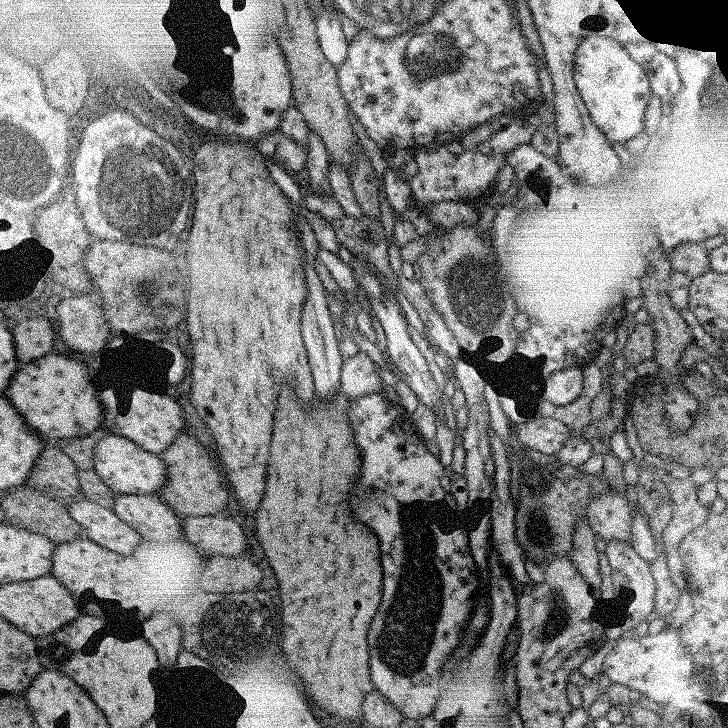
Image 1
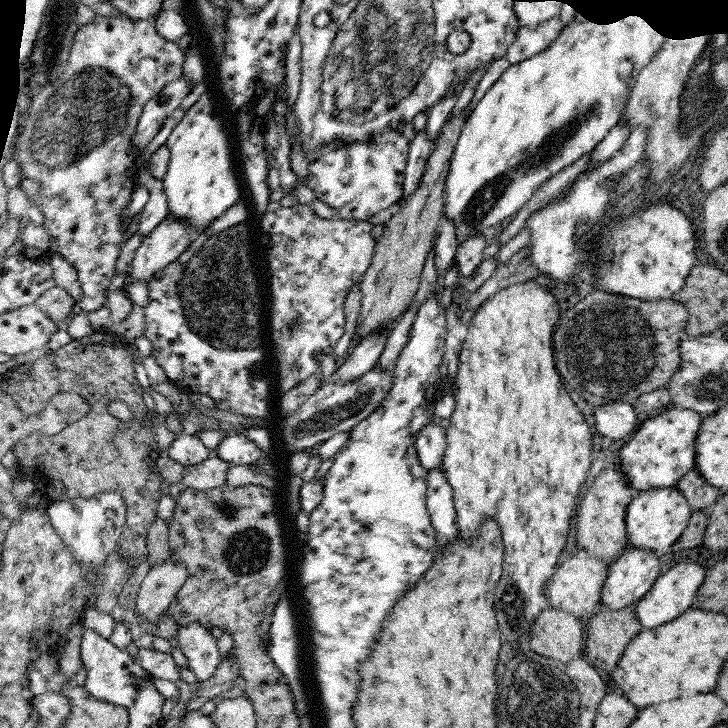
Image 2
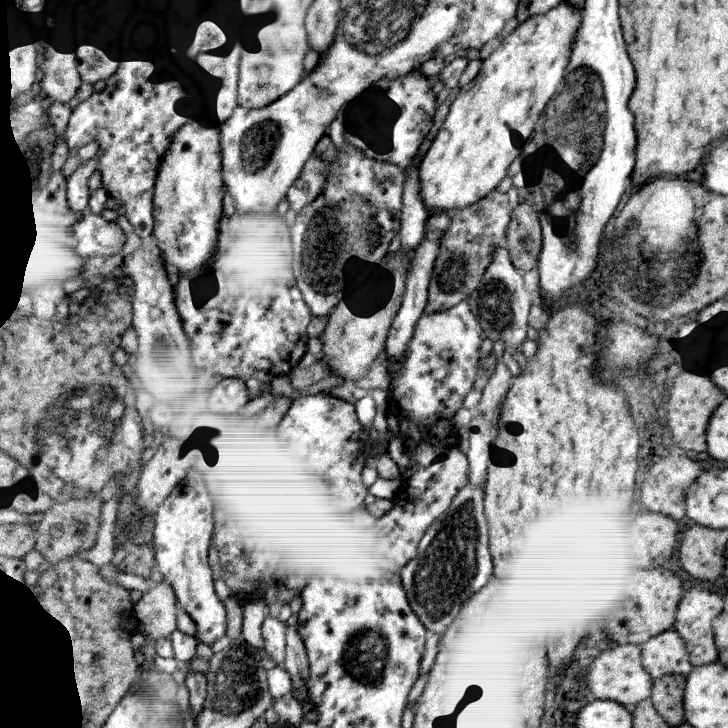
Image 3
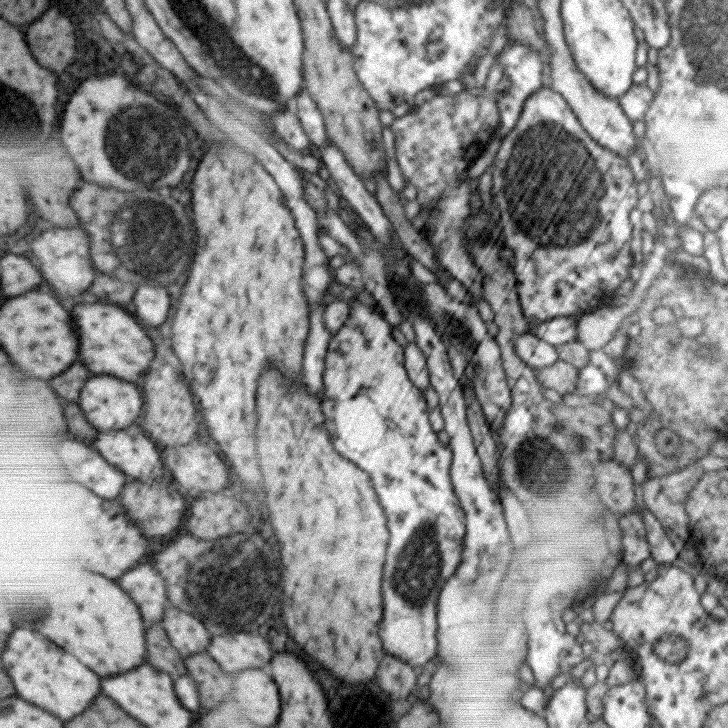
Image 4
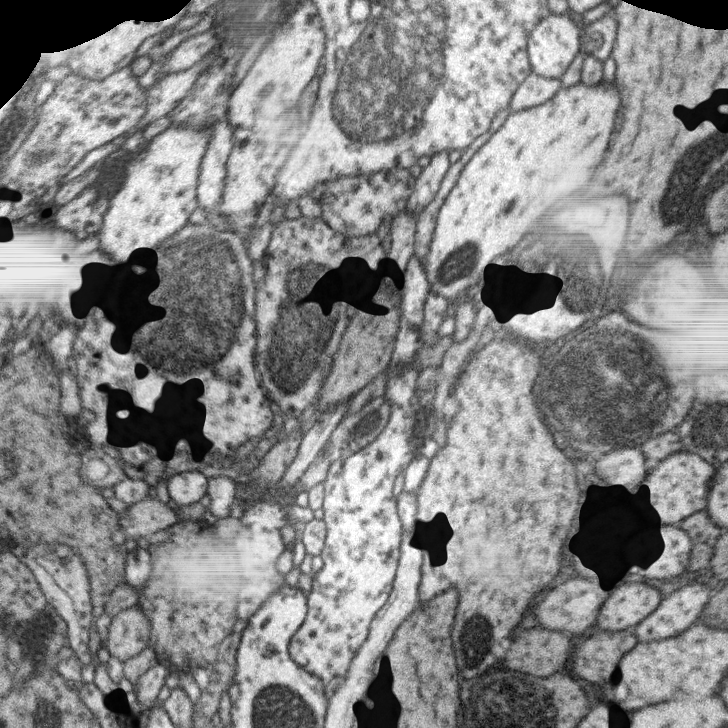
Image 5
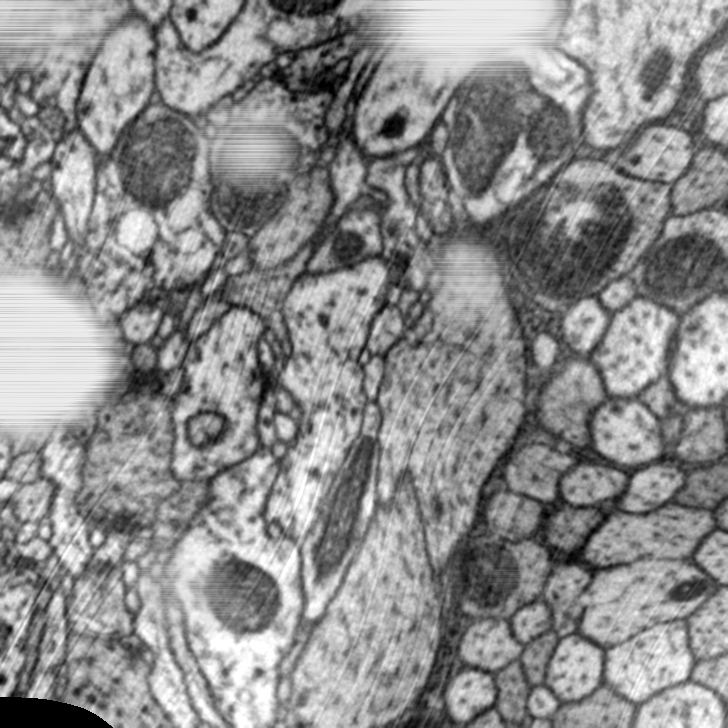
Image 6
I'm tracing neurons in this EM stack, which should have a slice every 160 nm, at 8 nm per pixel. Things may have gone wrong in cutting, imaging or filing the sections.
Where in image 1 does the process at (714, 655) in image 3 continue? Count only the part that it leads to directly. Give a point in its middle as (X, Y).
(160, 630)

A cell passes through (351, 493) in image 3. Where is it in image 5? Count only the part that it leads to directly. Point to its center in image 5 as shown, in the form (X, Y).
(260, 544)

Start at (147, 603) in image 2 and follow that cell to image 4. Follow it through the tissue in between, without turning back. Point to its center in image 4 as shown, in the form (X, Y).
(614, 485)

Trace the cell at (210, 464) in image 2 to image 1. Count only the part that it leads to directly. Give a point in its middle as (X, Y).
(546, 436)

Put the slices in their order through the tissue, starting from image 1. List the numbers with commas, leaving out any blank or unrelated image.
1, 4, 2, 5, 6, 3

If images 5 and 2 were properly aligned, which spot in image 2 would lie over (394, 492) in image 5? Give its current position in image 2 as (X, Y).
(412, 456)

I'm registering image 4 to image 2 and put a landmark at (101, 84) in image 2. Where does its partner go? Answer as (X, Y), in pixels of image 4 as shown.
(717, 8)

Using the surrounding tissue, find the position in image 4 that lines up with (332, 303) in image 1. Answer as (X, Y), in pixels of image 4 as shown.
(331, 250)

